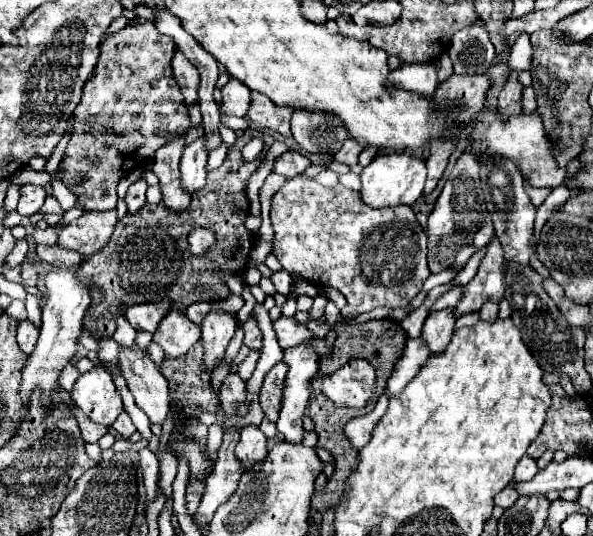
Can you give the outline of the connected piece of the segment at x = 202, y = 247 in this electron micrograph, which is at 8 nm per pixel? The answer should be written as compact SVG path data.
M194 229L192 233L190 233L190 249L192 249L192 253L196 253L196 255L200 255L200 253L206 253L212 245L216 243L216 239L214 239L214 235L212 235L212 231L208 231L208 229Z

